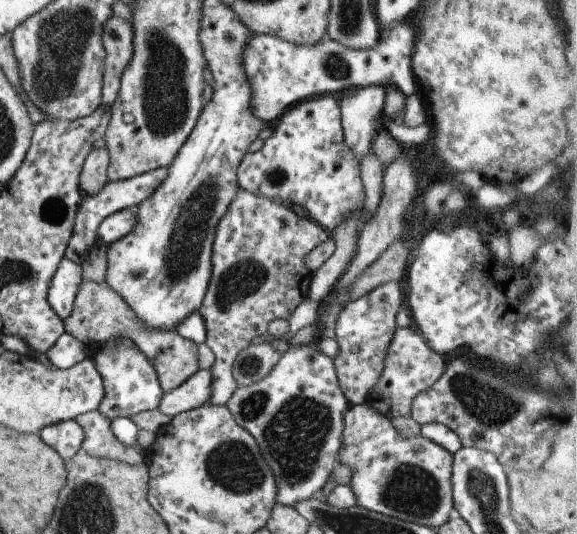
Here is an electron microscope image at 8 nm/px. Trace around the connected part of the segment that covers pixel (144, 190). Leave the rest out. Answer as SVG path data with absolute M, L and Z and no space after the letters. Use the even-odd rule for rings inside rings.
M159 167L158 169L141 173L141 175L135 175L130 179L123 179L122 181L109 181L103 185L103 188L95 193L93 196L81 199L77 211L75 211L75 217L73 217L73 225L71 225L71 235L69 235L69 241L65 245L65 251L63 256L65 259L74 262L79 265L82 260L86 259L91 247L97 241L96 233L99 223L103 221L105 217L116 213L117 211L123 211L123 209L135 208L141 201L144 201L155 191L155 189L165 180L167 175L167 167Z

